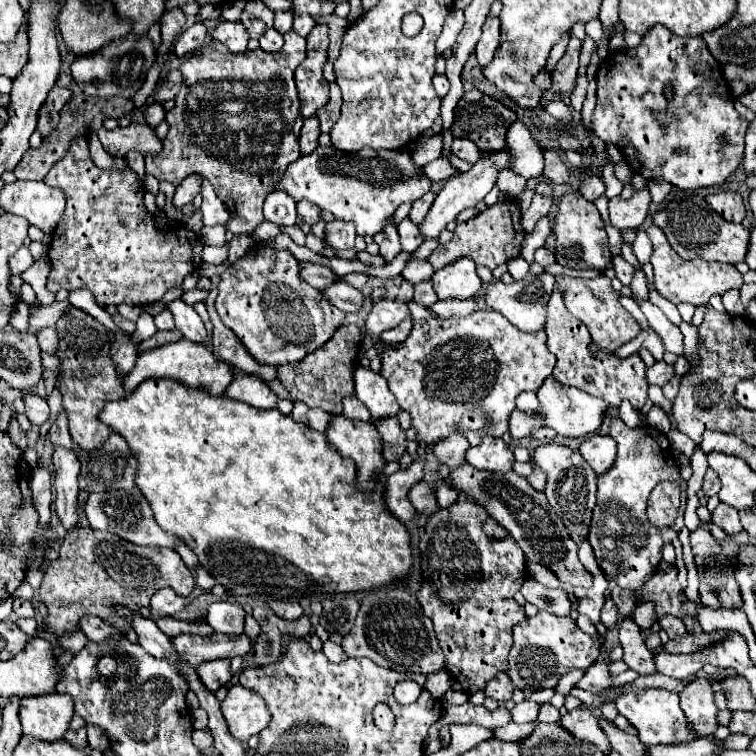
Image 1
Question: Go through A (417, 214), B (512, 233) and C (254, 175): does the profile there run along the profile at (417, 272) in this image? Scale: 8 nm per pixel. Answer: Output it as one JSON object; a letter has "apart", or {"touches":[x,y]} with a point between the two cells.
{"A":"apart","B":{"touches":[431,264]},"C":"apart"}

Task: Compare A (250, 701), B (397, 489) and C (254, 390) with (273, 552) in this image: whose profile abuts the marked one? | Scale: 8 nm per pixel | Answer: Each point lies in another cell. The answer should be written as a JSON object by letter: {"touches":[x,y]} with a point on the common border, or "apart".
{"A":"apart","B":{"touches":[387,507]},"C":{"touches":[248,404]}}

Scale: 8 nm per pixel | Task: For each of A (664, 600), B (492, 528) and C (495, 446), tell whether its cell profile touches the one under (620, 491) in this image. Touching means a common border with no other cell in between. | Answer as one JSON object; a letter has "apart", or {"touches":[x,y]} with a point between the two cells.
{"A":{"touches":[652,574]},"B":"apart","C":"apart"}

